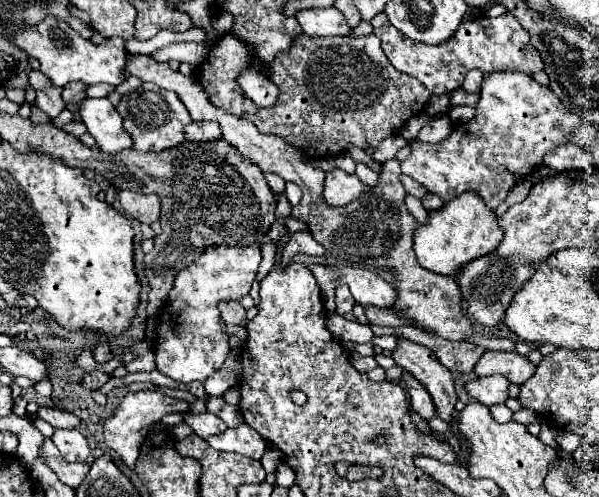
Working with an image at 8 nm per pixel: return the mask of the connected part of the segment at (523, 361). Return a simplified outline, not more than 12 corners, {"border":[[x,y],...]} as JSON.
{"border":[[487,351],[477,377],[495,373],[525,383],[535,365],[519,353]]}

